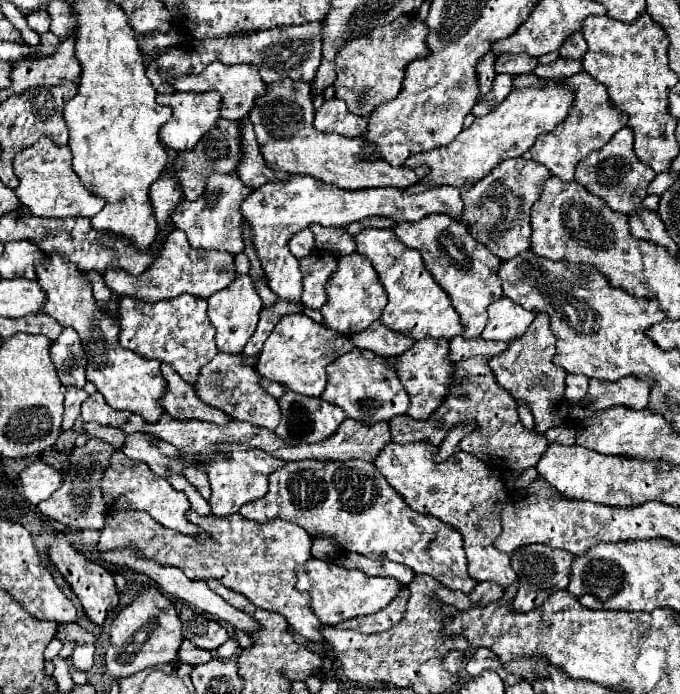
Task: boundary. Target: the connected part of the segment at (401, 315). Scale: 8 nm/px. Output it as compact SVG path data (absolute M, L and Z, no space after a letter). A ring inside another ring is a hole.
M367 228L355 236L355 244L357 244L355 252L373 264L373 268L379 274L381 284L385 286L385 292L389 296L389 304L385 306L385 310L379 318L383 326L397 330L397 332L405 332L405 334L413 336L415 340L421 340L421 338L451 340L453 336L463 332L463 324L459 322L449 296L427 272L419 252L415 252L415 250L407 248L405 244L401 244L399 240L395 240L395 234L389 228L383 228L383 230Z

